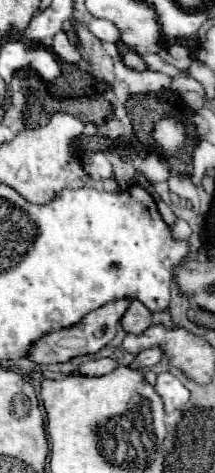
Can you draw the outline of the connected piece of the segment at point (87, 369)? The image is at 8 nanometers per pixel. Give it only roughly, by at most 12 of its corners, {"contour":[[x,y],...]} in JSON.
{"contour":[[100,357],[78,365],[78,373],[102,377],[112,373],[118,363]]}

